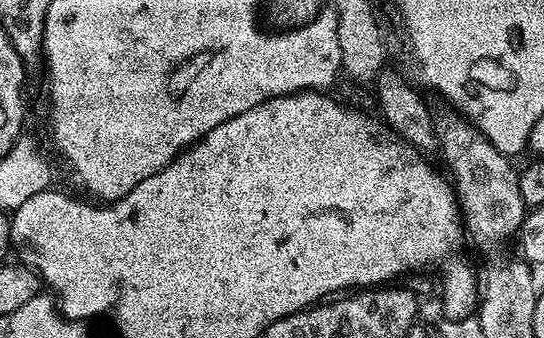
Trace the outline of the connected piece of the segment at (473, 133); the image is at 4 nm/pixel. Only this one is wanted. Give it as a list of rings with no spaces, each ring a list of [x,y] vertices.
[[[445,110],[445,113],[440,117],[439,115],[433,121],[433,129],[437,134],[437,147],[440,154],[445,155],[445,164],[449,167],[448,175],[451,177],[451,183],[455,189],[455,199],[459,205],[459,211],[463,221],[464,231],[467,233],[468,239],[469,236],[478,244],[481,248],[501,248],[505,243],[512,241],[516,237],[517,233],[521,231],[523,222],[525,221],[527,215],[527,206],[523,202],[523,194],[519,194],[519,172],[515,167],[513,169],[514,161],[510,157],[504,156],[500,150],[495,147],[490,140],[481,133],[480,128],[476,128],[475,125],[469,123],[464,116],[452,111]]]

